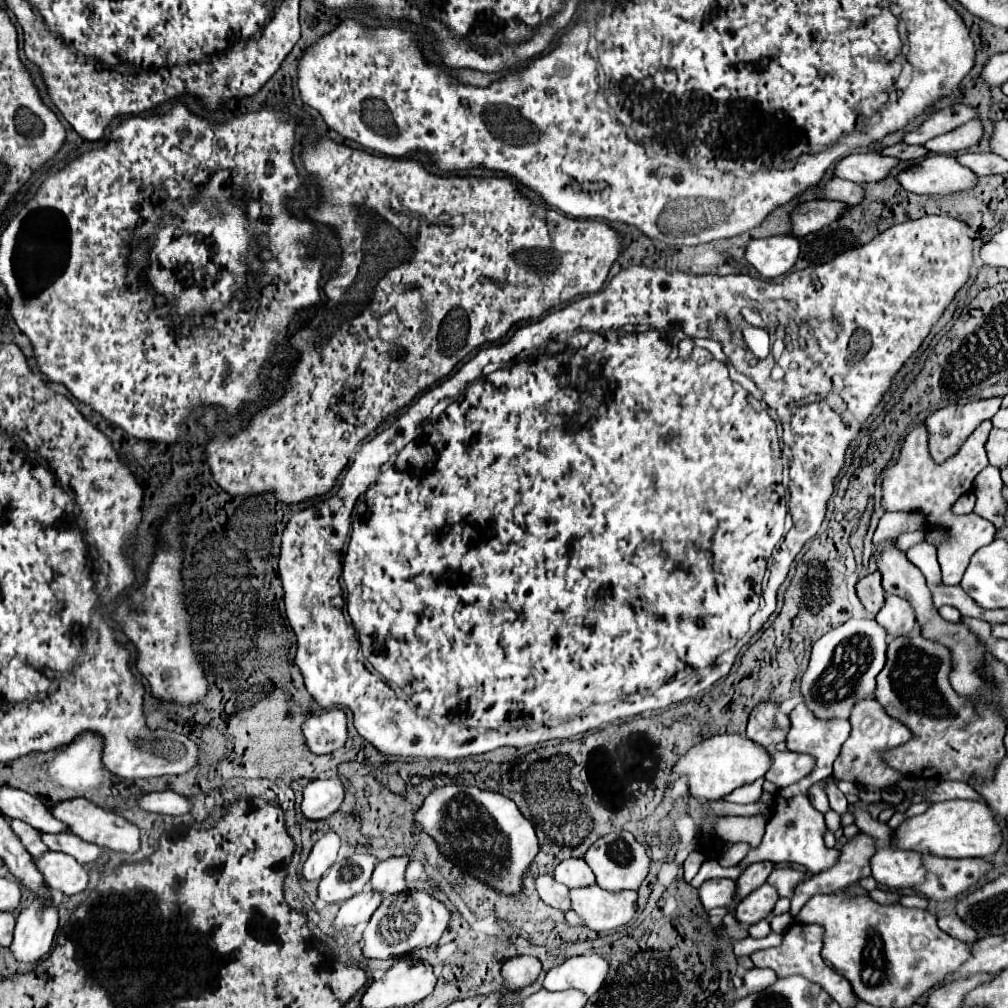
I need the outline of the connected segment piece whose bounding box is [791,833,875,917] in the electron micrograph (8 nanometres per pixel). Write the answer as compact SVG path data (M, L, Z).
M859 833L853 841L849 841L843 847L841 859L835 867L819 875L807 873L807 879L795 889L795 895L791 899L791 915L795 917L801 911L801 907L809 901L811 895L833 893L853 883L859 883L863 877L869 877L871 875L869 859L873 851L875 851L875 839Z

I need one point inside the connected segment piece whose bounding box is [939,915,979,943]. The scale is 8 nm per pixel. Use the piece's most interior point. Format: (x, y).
(951, 924)

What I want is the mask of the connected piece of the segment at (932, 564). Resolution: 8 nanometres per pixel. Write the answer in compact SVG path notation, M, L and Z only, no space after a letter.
M921 543L915 545L907 551L907 559L919 567L919 571L925 575L929 585L941 585L941 571L939 571L939 563L937 563L937 549L929 543Z

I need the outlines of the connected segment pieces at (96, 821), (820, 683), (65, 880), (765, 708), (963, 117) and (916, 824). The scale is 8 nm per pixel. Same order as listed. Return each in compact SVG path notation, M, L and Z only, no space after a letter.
M69 799L69 801L53 805L51 811L59 821L69 825L71 833L81 837L83 841L89 841L89 843L95 843L99 847L107 847L107 849L113 849L119 853L137 853L141 847L139 829L133 823L129 823L127 819L117 815L115 811L107 811L103 807L97 807L95 803L91 803L87 799Z
M849 619L841 627L825 633L813 645L809 667L801 679L801 695L815 717L849 719L855 701L875 697L875 677L887 661L885 639L887 633L875 619Z
M47 851L41 859L35 861L39 871L45 877L45 883L53 891L61 891L65 895L75 895L87 889L89 873L83 865L79 865L73 857Z
M771 701L759 703L749 717L747 737L761 747L773 747L787 737L787 729L791 727L789 717L779 711L779 707Z
M957 103L953 107L945 107L945 109L937 111L937 113L931 113L917 129L913 129L911 133L907 133L903 141L905 143L923 145L929 139L933 139L937 135L943 135L943 133L949 133L955 127L959 127L959 125L971 121L971 119L977 119L977 117L979 117L979 111L975 107Z
M943 801L931 805L923 815L909 817L899 829L895 829L893 843L899 849L911 849L919 853L933 853L939 857L989 857L997 853L1003 843L1001 827L995 815L983 801Z

